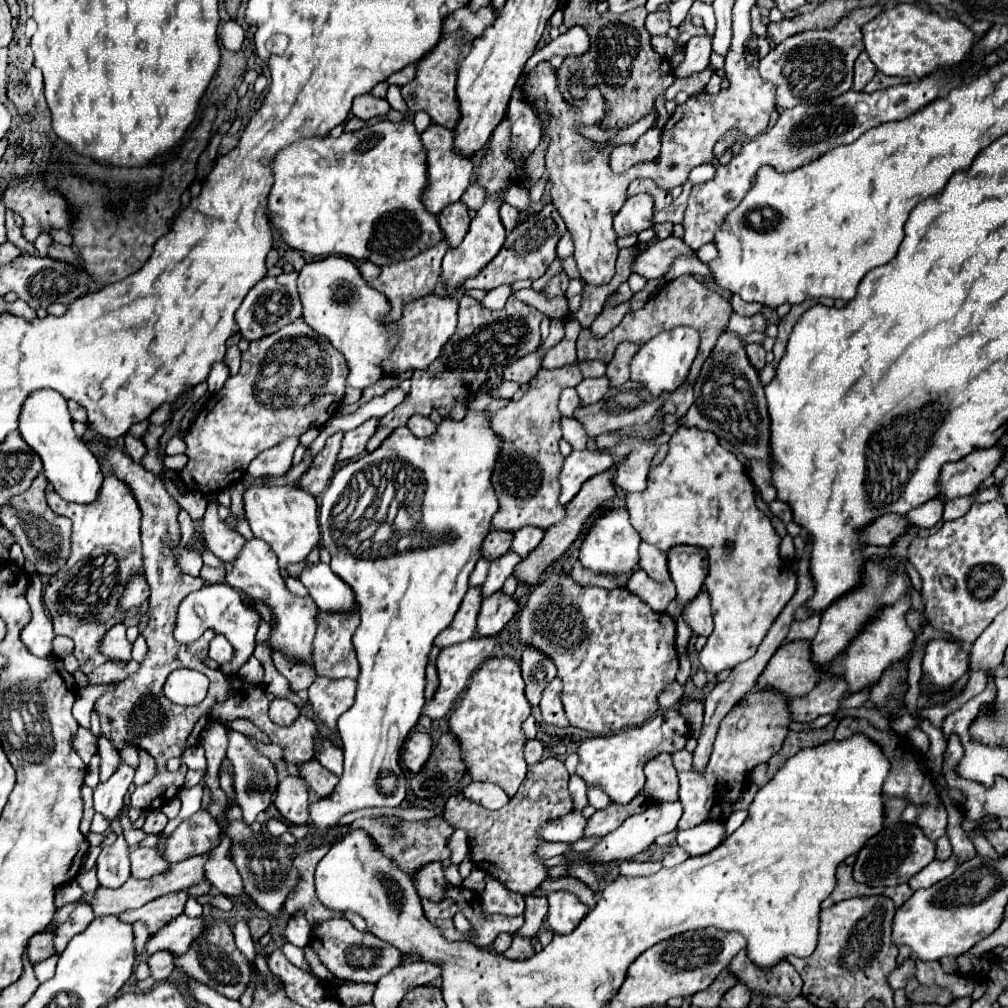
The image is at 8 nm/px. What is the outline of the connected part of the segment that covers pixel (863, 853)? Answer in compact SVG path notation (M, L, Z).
M895 823L883 827L879 835L873 835L869 843L863 845L863 849L857 853L857 859L853 863L853 879L869 887L891 887L891 885L907 883L933 859L935 859L935 843L927 839L917 825Z

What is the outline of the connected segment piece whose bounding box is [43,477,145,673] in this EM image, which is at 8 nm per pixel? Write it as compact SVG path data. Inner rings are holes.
M115 477L105 479L103 491L95 503L69 503L59 499L55 491L47 493L47 503L57 515L71 519L73 533L71 555L63 571L53 575L45 585L43 603L53 619L55 635L73 639L73 655L79 661L79 669L89 673L91 669L111 661L99 653L99 643L113 625L123 623L127 617L127 611L119 611L117 607L119 595L123 595L123 587L127 587L127 579L131 579L131 575L145 577L139 539L141 511L129 487ZM67 603L71 605L67 607Z

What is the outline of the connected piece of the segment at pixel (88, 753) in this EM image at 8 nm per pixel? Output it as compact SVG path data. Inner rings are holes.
M81 727L81 729L75 733L75 737L73 737L73 747L75 747L75 751L79 753L79 757L83 759L83 763L87 765L89 759L93 757L93 753L97 751L97 741L95 741L91 729L83 729L83 727Z

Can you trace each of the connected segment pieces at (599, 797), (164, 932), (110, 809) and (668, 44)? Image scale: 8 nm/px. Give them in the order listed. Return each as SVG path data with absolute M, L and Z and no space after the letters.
M597 787L591 789L587 795L589 795L589 805L593 805L595 809L603 809L603 807L607 807L607 805L611 803L611 801L607 799L607 795L603 795L601 789L597 789Z
M183 913L149 937L145 953L153 955L155 951L169 951L173 955L183 955L195 941L195 937L203 931L203 927L205 927L203 917L191 919Z
M121 763L121 767L115 771L115 775L111 775L109 781L95 787L95 811L101 813L109 823L119 817L123 797L133 783L133 775L135 771L129 765Z
M651 37L651 45L655 47L655 51L663 57L671 57L675 53L675 43L671 37Z

